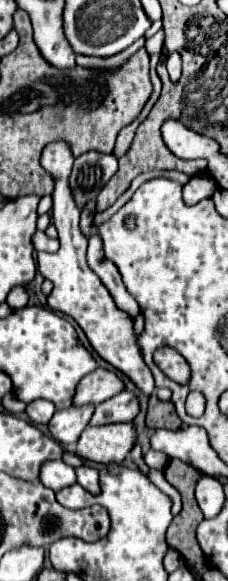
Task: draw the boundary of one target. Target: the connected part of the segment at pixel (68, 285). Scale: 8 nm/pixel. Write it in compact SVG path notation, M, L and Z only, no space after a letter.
M51 143L45 147L41 165L55 177L55 191L53 191L53 225L59 231L59 243L61 249L57 253L39 253L39 271L45 279L53 283L53 291L47 297L47 305L53 311L65 313L73 317L79 327L85 331L89 343L93 349L109 361L113 367L121 369L143 393L151 393L155 389L153 385L153 375L149 367L145 365L139 347L137 347L137 337L133 333L133 319L115 307L113 297L97 279L97 275L89 269L87 259L85 259L85 247L83 247L83 233L79 229L79 218L81 210L77 209L73 195L69 191L69 173L73 165L73 157L69 151L67 143Z

